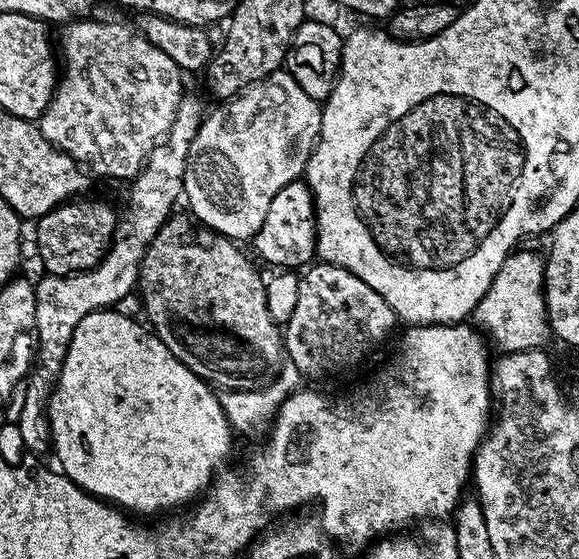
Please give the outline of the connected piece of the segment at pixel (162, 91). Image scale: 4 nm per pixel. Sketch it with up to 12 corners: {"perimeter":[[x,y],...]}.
{"perimeter":[[81,19],[38,124],[131,179],[168,136],[182,70],[135,24]]}

